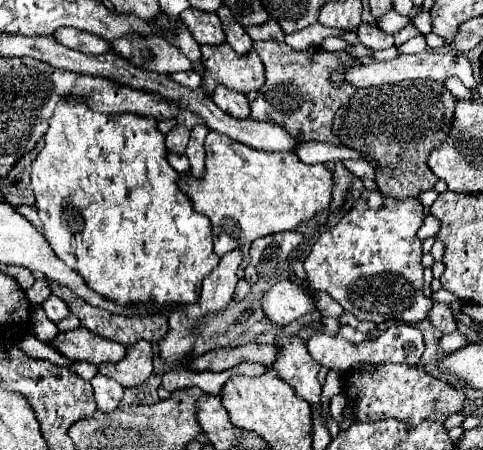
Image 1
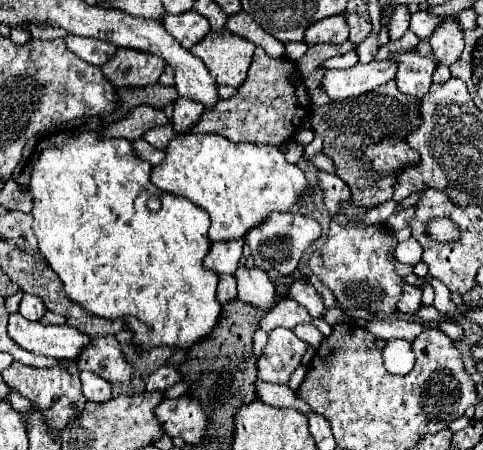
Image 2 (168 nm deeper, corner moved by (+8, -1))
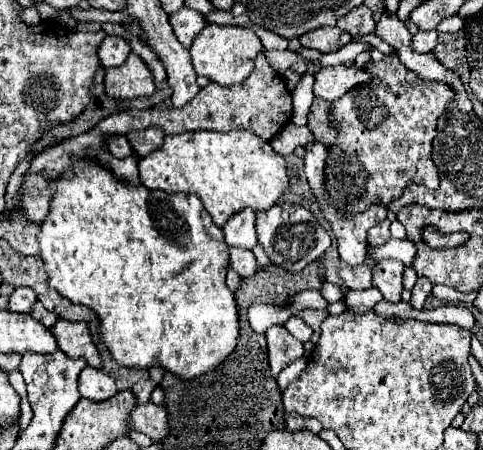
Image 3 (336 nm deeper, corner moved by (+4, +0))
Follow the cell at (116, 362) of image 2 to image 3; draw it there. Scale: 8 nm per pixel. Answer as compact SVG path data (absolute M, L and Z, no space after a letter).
M58 318L56 324L50 328L50 332L56 338L58 348L70 358L86 358L90 366L96 366L96 368L102 366L100 354L92 342L86 322L70 322L70 320Z

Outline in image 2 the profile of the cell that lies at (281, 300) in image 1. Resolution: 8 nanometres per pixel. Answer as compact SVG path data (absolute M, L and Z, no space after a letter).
M238 267L234 277L238 281L238 299L240 301L250 303L262 311L270 311L274 307L276 291L274 291L270 277L262 269Z

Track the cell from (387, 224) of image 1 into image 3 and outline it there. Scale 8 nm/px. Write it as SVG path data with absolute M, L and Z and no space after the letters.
M368 256L368 266L358 266L358 268L342 266L340 268L340 278L344 280L344 284L350 290L372 288L372 266L376 266L376 262Z

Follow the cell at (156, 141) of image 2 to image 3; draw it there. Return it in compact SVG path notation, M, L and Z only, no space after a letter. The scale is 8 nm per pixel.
M144 128L144 130L128 132L126 138L128 138L134 154L144 158L164 142L164 132L160 128Z

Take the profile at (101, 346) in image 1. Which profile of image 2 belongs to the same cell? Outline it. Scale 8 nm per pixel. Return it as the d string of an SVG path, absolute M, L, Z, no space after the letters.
M20 313L10 315L8 335L14 343L34 355L78 359L90 345L90 337L68 325L42 325L40 321L28 321Z

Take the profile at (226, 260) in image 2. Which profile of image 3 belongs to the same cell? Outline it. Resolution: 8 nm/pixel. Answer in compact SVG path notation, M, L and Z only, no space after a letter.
M244 208L236 212L228 222L222 226L224 242L228 246L252 248L256 244L256 210Z

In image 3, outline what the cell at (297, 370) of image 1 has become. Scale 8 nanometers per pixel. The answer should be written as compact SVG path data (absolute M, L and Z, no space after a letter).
M270 326L266 330L266 340L268 340L268 360L274 378L280 374L280 370L284 370L290 362L294 362L304 354L304 344L296 340L284 326Z

